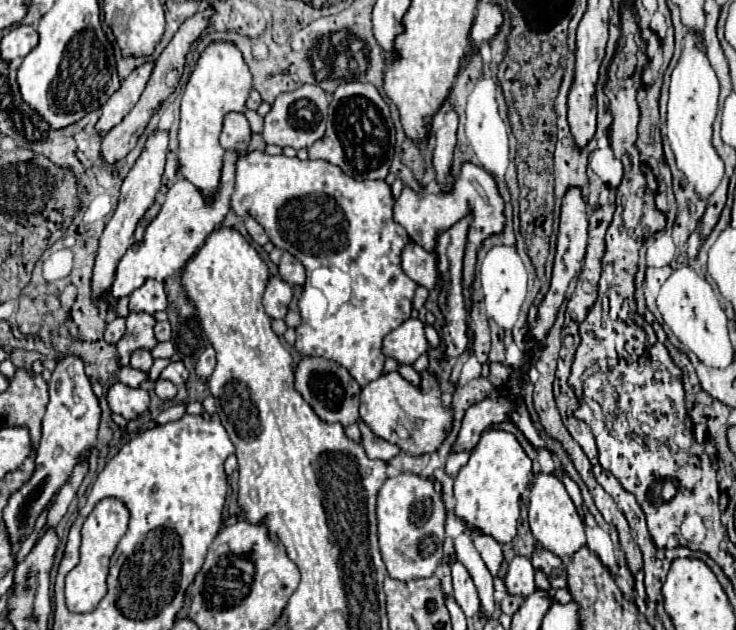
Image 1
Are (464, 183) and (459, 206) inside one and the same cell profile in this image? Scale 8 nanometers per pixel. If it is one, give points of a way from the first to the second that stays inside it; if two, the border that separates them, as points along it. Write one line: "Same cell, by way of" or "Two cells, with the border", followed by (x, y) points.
Same cell, by way of (461, 195)

